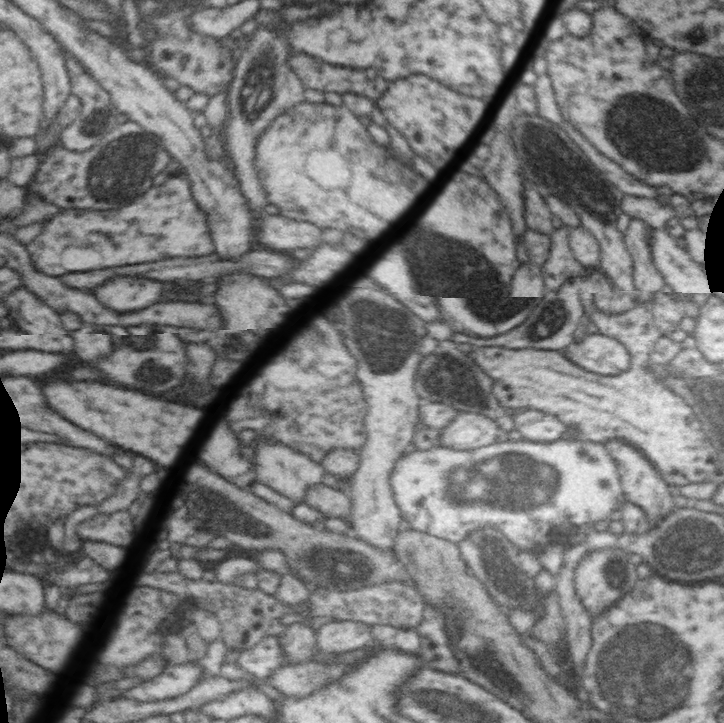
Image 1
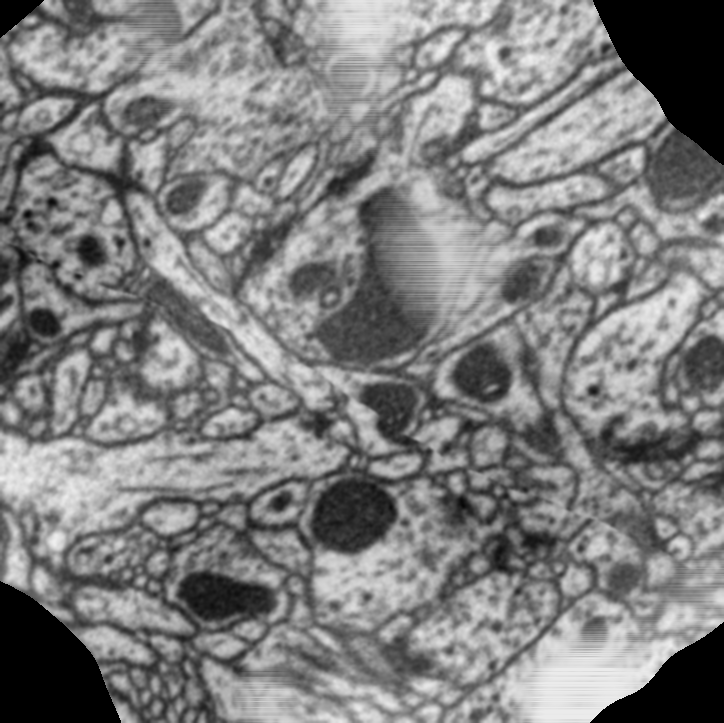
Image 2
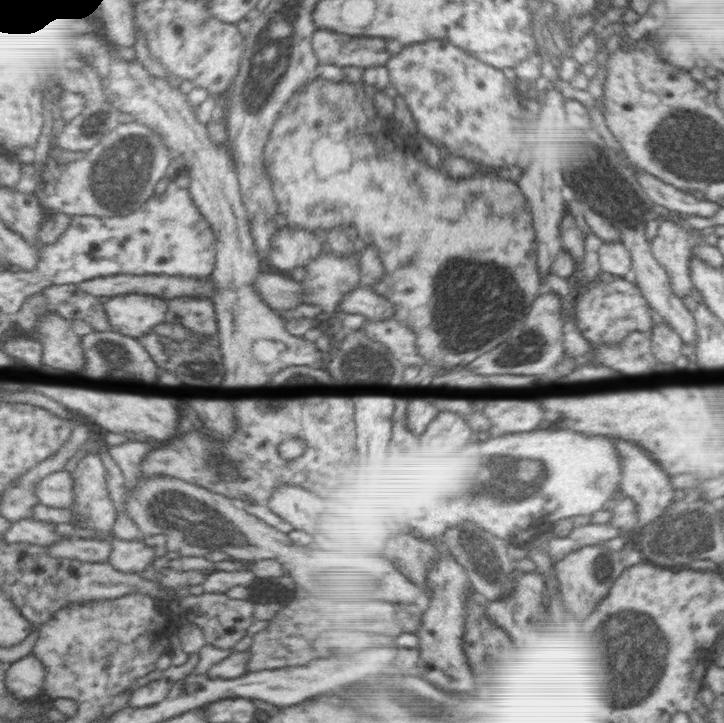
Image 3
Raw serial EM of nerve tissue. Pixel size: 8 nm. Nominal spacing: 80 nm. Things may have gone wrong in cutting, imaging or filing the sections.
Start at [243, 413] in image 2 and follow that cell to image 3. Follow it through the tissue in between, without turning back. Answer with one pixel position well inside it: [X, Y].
[510, 417]

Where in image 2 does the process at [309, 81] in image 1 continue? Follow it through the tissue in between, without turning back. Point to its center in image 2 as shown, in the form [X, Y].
[574, 581]

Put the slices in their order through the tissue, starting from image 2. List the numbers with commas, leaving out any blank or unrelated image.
2, 3, 1

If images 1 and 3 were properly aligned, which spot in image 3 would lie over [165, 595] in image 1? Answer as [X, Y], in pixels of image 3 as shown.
[154, 606]

